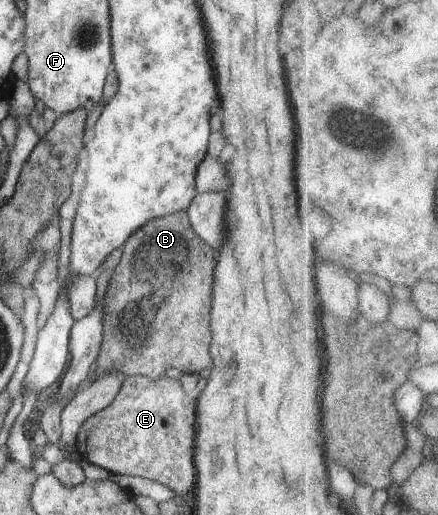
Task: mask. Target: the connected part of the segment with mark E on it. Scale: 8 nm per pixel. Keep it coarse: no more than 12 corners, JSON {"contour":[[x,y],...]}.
{"contour":[[126,376],[75,447],[191,498],[196,400]]}

